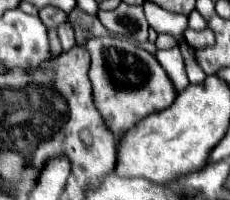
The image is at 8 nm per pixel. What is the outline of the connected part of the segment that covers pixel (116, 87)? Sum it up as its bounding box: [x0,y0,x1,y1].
[86,37,176,137]

